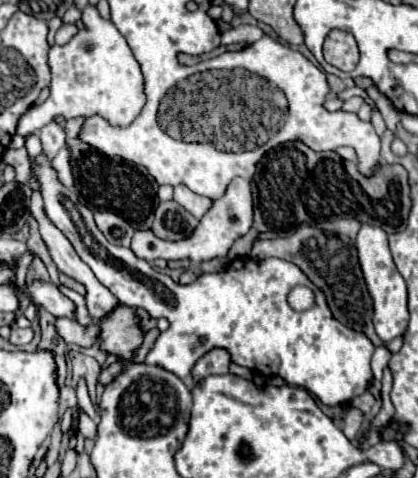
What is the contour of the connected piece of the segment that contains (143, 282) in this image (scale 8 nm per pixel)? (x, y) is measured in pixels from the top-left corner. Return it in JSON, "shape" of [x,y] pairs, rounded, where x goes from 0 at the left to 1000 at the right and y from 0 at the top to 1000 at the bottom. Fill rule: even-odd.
{"shape":[[[105,324],[86,328],[81,366],[96,379],[115,458],[163,496],[230,584],[239,584],[287,634],[344,642],[364,663],[397,663],[407,672],[407,684],[383,697],[373,722],[349,743],[349,759],[383,764],[450,797],[478,747],[507,734],[507,726],[536,726],[555,759],[627,785],[670,785],[689,805],[727,810],[789,851],[828,847],[880,814],[890,797],[885,751],[895,722],[871,697],[852,697],[794,663],[775,609],[703,550],[660,538],[579,538],[560,542],[531,571],[478,575],[464,592],[431,596],[402,575],[368,567],[354,546],[325,542],[316,521],[258,508],[225,467],[225,446],[187,421],[182,400],[158,395],[134,374],[134,358]],[[708,596],[742,600],[756,617],[756,634],[737,651],[713,655],[684,630],[694,605]]]}

